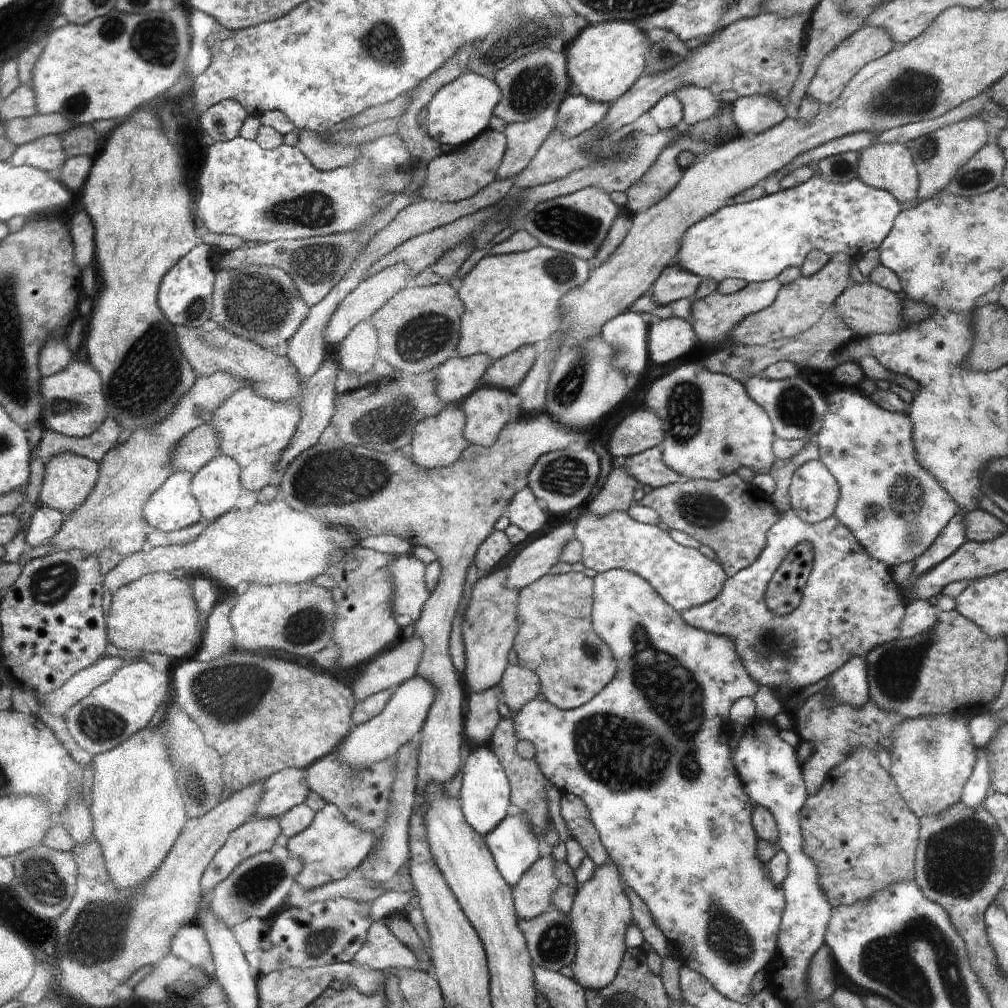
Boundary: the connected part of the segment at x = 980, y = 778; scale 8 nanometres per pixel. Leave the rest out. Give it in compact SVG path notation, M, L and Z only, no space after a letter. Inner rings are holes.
M978 747L975 754L973 771L963 786L961 801L970 808L978 808L982 805L990 790L991 774L985 747Z

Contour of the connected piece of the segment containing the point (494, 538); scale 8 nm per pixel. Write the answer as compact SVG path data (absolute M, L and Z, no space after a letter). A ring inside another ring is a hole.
M492 530L489 538L475 555L474 566L481 574L489 574L506 560L512 550L512 543L504 531Z

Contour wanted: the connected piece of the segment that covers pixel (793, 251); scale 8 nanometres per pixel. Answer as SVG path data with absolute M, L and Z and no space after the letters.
M814 174L798 186L782 189L771 195L765 195L747 203L724 206L714 215L696 223L683 236L680 261L677 264L702 278L716 282L726 279L742 279L747 283L766 282L790 268L800 268L806 262L807 255L814 250L836 255L846 253L853 259L868 251L878 250L883 240L891 234L895 220L904 206L886 189L872 188L858 177L845 183L831 183L822 174Z

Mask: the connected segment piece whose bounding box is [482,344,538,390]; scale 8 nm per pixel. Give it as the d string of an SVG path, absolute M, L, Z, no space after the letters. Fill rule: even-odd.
M525 344L514 352L492 362L483 376L482 386L510 390L516 388L529 373L537 359L535 344Z

